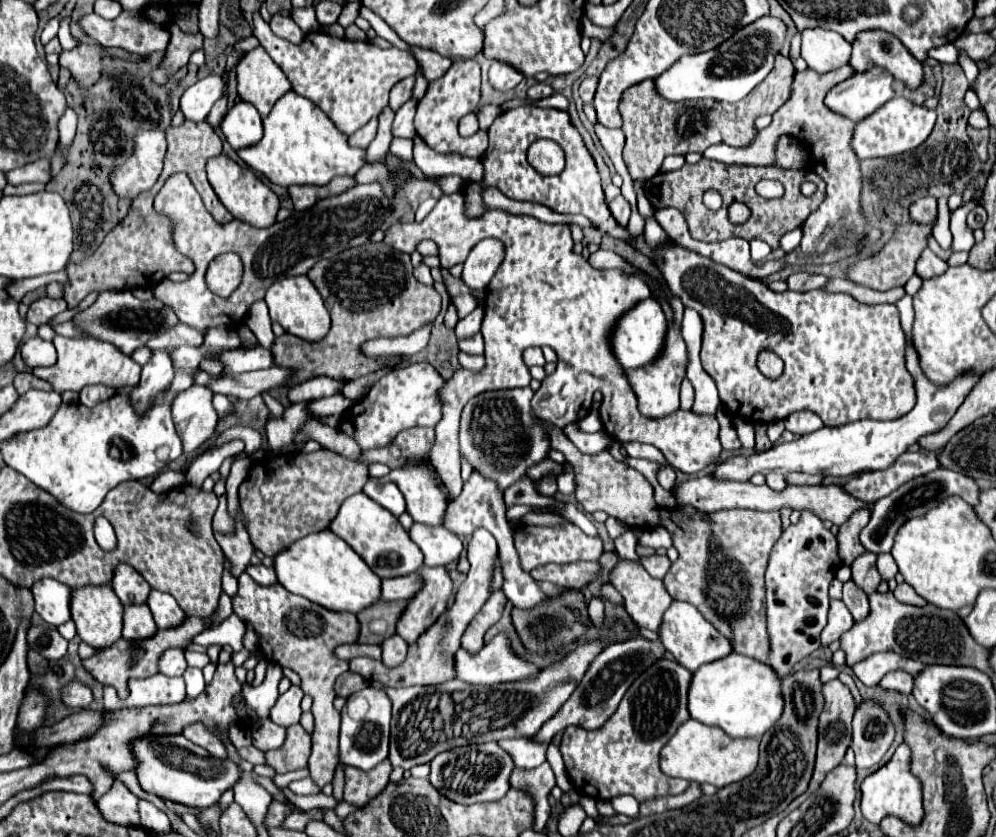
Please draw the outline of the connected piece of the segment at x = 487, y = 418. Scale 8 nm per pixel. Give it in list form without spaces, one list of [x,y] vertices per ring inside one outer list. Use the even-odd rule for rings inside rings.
[[[530,387],[508,389],[508,391],[484,391],[472,397],[472,401],[468,401],[468,405],[464,405],[462,409],[460,433],[458,433],[460,453],[470,463],[474,473],[484,473],[484,477],[496,481],[496,485],[500,485],[502,491],[506,491],[522,477],[528,477],[526,473],[528,467],[548,459],[548,453],[550,453],[550,439],[544,437],[544,421],[540,421],[530,409],[532,395],[534,393]]]

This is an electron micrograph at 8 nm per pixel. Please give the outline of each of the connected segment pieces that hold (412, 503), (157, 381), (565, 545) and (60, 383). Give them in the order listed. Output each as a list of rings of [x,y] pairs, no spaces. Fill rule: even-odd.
[[[428,459],[410,461],[376,481],[392,481],[398,485],[406,501],[406,511],[416,523],[442,525],[448,501]]]
[[[160,349],[152,351],[152,357],[142,367],[140,383],[138,383],[138,387],[134,389],[134,395],[132,395],[136,411],[140,411],[140,413],[146,411],[150,399],[156,393],[164,391],[172,383],[172,379],[174,379],[174,369],[172,369],[170,357]]]
[[[564,523],[564,525],[554,525],[554,527],[528,525],[528,529],[524,529],[522,535],[518,533],[518,529],[514,529],[514,545],[520,557],[520,567],[524,571],[532,571],[534,567],[546,565],[546,563],[572,563],[578,559],[598,561],[602,555],[602,539],[586,535],[574,523]]]
[[[82,337],[82,339],[52,339],[56,351],[58,351],[58,361],[52,367],[34,367],[32,373],[40,379],[46,379],[52,383],[54,391],[64,393],[64,391],[80,391],[86,385],[106,385],[120,389],[124,385],[136,385],[140,377],[140,365],[134,363],[128,355],[120,353],[114,345],[104,343],[94,337]]]

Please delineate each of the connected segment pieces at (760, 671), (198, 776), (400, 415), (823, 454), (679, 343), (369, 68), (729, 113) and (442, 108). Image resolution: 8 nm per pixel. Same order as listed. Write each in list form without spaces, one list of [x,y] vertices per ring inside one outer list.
[[[732,653],[720,661],[712,661],[710,665],[702,665],[692,673],[692,681],[688,687],[688,713],[690,719],[696,719],[704,725],[716,725],[730,737],[762,737],[782,715],[784,699],[780,693],[780,677],[760,661],[754,661],[746,655]]]
[[[152,735],[142,737],[130,743],[132,755],[136,757],[136,777],[148,795],[154,795],[162,801],[180,803],[194,809],[206,809],[214,805],[220,795],[234,787],[240,777],[236,763],[230,759],[216,759],[206,749],[186,741],[184,735]]]
[[[412,363],[408,367],[396,367],[384,375],[372,391],[352,405],[342,417],[342,433],[358,441],[360,449],[386,447],[396,433],[410,427],[434,427],[440,421],[442,407],[438,401],[438,391],[444,385],[440,373],[428,363]]]
[[[906,339],[906,369],[914,379],[916,387],[916,405],[912,411],[902,415],[900,419],[892,421],[854,421],[842,427],[822,427],[816,433],[802,435],[796,441],[774,445],[770,451],[758,453],[758,455],[738,455],[728,459],[726,463],[716,465],[716,477],[718,479],[732,479],[732,481],[748,481],[752,475],[762,473],[768,475],[772,471],[776,473],[820,473],[820,475],[834,475],[834,477],[848,477],[862,471],[876,471],[890,467],[898,455],[902,455],[910,445],[914,445],[922,435],[940,431],[956,413],[956,409],[964,403],[966,395],[974,389],[974,385],[980,381],[980,373],[976,371],[964,371],[956,381],[950,385],[934,385],[928,381],[918,365],[918,355],[912,349],[912,345]]]
[[[666,295],[666,301],[672,309],[672,323],[668,325],[668,333],[666,333],[666,341],[664,341],[664,353],[660,353],[660,357],[656,357],[656,361],[652,361],[652,365],[644,365],[644,369],[626,371],[626,377],[632,383],[632,391],[638,397],[640,413],[648,415],[648,417],[664,417],[664,415],[678,411],[678,407],[680,407],[680,403],[678,403],[680,381],[684,379],[686,365],[688,365],[688,351],[686,351],[686,343],[684,343],[682,333],[680,333],[684,305],[674,295],[672,297]]]
[[[254,13],[254,37],[284,71],[292,83],[292,91],[320,107],[332,119],[336,129],[346,135],[364,127],[372,117],[380,117],[382,109],[388,105],[390,89],[418,69],[416,59],[408,51],[396,47],[380,49],[372,43],[348,41],[320,31],[308,33],[300,45],[294,45],[276,37],[260,13]]]
[[[778,55],[774,69],[768,77],[752,89],[752,93],[734,103],[718,103],[714,99],[702,101],[664,101],[656,91],[650,79],[628,87],[620,97],[620,115],[622,131],[626,137],[624,143],[624,163],[636,181],[648,181],[654,177],[668,155],[686,155],[686,153],[704,153],[712,143],[726,143],[732,147],[744,147],[756,137],[754,119],[760,115],[774,115],[790,97],[794,65],[788,57]]]
[[[458,59],[444,73],[444,77],[428,85],[426,95],[418,103],[416,111],[416,133],[436,151],[436,153],[460,153],[462,156],[480,158],[488,148],[488,135],[475,134],[473,138],[462,138],[458,133],[460,117],[478,109],[480,103],[480,67],[472,59]]]

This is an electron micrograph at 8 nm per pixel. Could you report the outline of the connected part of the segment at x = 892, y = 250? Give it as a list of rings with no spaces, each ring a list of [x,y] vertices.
[[[920,223],[898,225],[896,231],[894,231],[894,237],[872,257],[852,263],[846,269],[846,277],[854,283],[866,285],[866,287],[876,289],[876,291],[888,291],[892,287],[902,287],[914,275],[916,259],[928,247],[928,237],[932,235],[932,227],[934,227],[934,223],[930,223],[930,225],[920,225]]]

